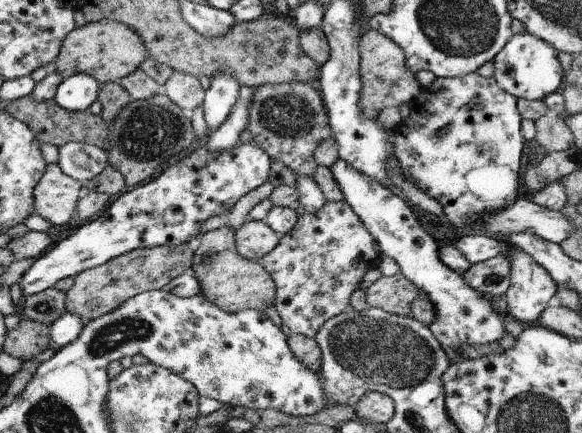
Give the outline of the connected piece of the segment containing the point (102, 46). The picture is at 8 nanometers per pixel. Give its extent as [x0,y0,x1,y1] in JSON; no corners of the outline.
[50,18,149,85]

